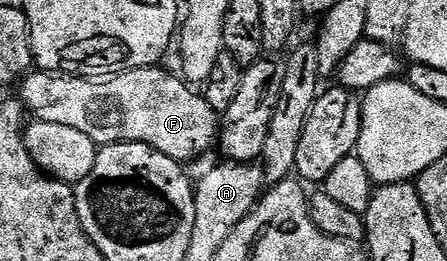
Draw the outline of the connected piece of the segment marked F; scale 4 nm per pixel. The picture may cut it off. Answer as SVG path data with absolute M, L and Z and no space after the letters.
M158 65L146 66L145 68L137 68L136 70L126 70L123 74L114 75L113 80L96 80L93 78L78 78L72 74L57 74L50 70L36 69L34 72L28 73L26 77L22 79L21 85L17 90L17 97L20 102L23 103L24 108L27 110L28 115L34 121L48 122L49 124L61 124L68 128L75 128L80 132L92 138L92 140L100 147L110 146L113 142L144 142L146 146L153 147L157 152L161 152L165 156L169 156L174 162L180 164L187 164L190 158L199 158L206 152L210 146L216 145L219 131L221 129L220 115L215 113L214 108L207 103L206 97L202 93L199 94L198 89L192 88L178 73L170 74L167 70L159 70Z

